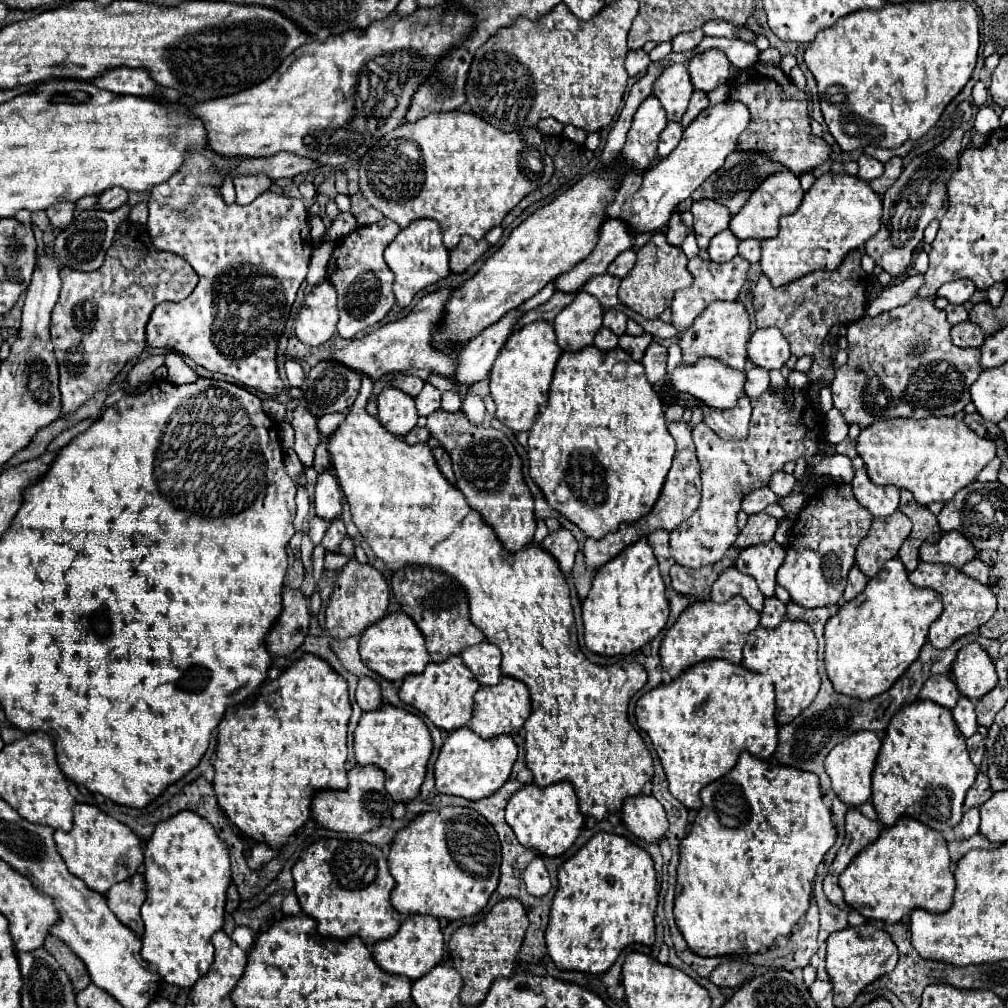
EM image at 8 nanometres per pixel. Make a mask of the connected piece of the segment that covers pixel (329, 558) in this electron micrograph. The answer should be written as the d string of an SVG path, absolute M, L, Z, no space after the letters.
M326 553L324 568L328 570L340 569L349 560L349 557L341 554Z

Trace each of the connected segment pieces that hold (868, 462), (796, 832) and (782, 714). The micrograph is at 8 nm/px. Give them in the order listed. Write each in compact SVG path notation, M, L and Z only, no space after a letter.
M884 419L862 429L856 439L856 451L864 459L868 477L876 485L894 485L908 489L920 505L932 501L946 503L996 457L996 443L978 437L964 421L942 419Z
M742 753L738 763L736 763L736 767L728 775L724 775L718 781L714 781L708 787L704 787L700 797L702 797L704 805L698 811L690 833L680 843L680 865L678 865L678 883L676 883L676 903L674 903L676 925L678 925L680 933L682 933L682 937L686 939L688 947L700 957L758 953L762 947L774 945L776 937L790 935L794 925L800 921L800 917L808 911L816 869L822 863L822 857L828 853L828 849L834 845L834 841L838 837L838 831L836 831L836 827L832 823L832 813L822 803L820 783L818 783L818 777L814 773L792 769L792 767L784 767L780 763L772 765L772 763L762 761L762 759L758 759L758 757L750 755L750 753Z
M784 619L776 629L756 627L744 645L742 665L750 671L764 673L772 679L776 689L776 722L778 729L790 723L796 715L800 715L810 701L816 697L820 689L818 675L818 641L812 629L804 621L788 621Z

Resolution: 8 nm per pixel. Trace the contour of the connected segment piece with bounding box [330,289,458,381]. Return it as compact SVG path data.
M440 289L436 293L430 293L426 297L422 297L418 301L418 305L402 319L394 321L394 323L386 323L380 329L360 337L360 339L352 339L346 347L334 351L330 355L332 361L340 363L340 365L348 365L348 369L356 371L356 373L364 373L368 375L372 381L382 379L388 373L402 373L408 369L426 369L426 371L438 371L442 375L448 375L450 379L454 379L454 371L456 371L456 353L454 351L450 357L444 353L438 353L436 349L432 349L430 345L430 337L434 331L436 321L442 319L442 307L448 301L452 289Z

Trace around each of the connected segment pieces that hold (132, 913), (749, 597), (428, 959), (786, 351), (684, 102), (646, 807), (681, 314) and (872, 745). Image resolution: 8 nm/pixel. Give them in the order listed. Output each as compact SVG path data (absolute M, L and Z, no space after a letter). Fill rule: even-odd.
M138 873L128 881L116 883L106 899L108 899L108 907L112 909L112 913L124 921L126 927L130 927L138 937L144 933L144 923L140 917L140 905L144 903L144 877Z
M730 567L724 571L712 585L712 601L726 603L730 597L744 597L758 613L762 613L764 607L764 595L760 593L756 581L750 575L740 573L736 567Z
M412 915L406 917L406 921L400 925L398 933L386 941L378 941L376 945L372 945L372 955L374 961L392 975L406 975L412 981L424 977L426 973L430 973L442 959L442 951L444 951L444 939L442 939L442 931L440 931L440 923L436 917L428 917L428 915Z
M776 327L756 329L748 341L748 359L764 369L780 369L790 357L790 345Z
M684 63L670 65L660 73L660 77L656 77L652 87L654 87L652 95L666 109L668 121L680 121L694 91L686 65Z
M638 795L624 801L622 807L624 825L648 843L658 843L668 831L668 819L664 807L652 795Z
M698 255L694 259L688 259L688 271L694 277L694 283L688 289L682 289L674 295L672 303L670 303L670 311L672 311L672 325L682 333L684 329L688 329L694 319L714 301L734 301L740 293L740 289L746 283L746 273L748 273L748 261L744 261L740 255L736 255L732 261L728 263L714 263L714 261L704 261Z
M860 731L860 733L854 733L850 737L846 737L842 743L838 743L828 753L826 763L824 763L826 773L828 773L830 781L832 781L834 793L846 805L858 807L858 805L862 805L862 803L866 803L870 799L870 795L872 795L872 791L870 791L870 775L874 771L880 747L882 747L882 743L880 743L880 739L878 739L876 733L872 733L872 731Z

